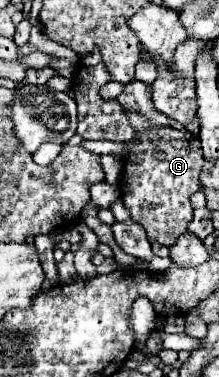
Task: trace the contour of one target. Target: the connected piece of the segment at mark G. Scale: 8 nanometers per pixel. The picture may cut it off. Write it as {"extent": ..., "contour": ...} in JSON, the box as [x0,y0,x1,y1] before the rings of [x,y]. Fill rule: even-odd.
{"extent":[119,109,203,247],"contour":[[[125,109],[125,113],[137,137],[127,143],[129,153],[123,161],[123,175],[119,179],[121,197],[131,211],[131,219],[143,225],[143,229],[147,231],[149,241],[171,247],[175,245],[179,235],[187,231],[187,225],[193,219],[193,207],[189,199],[195,191],[199,191],[199,175],[203,167],[199,137],[173,127],[149,129],[149,125],[145,125],[145,117],[137,117],[137,113],[133,113],[131,109]],[[135,153],[143,155],[141,161],[135,161]]]}

